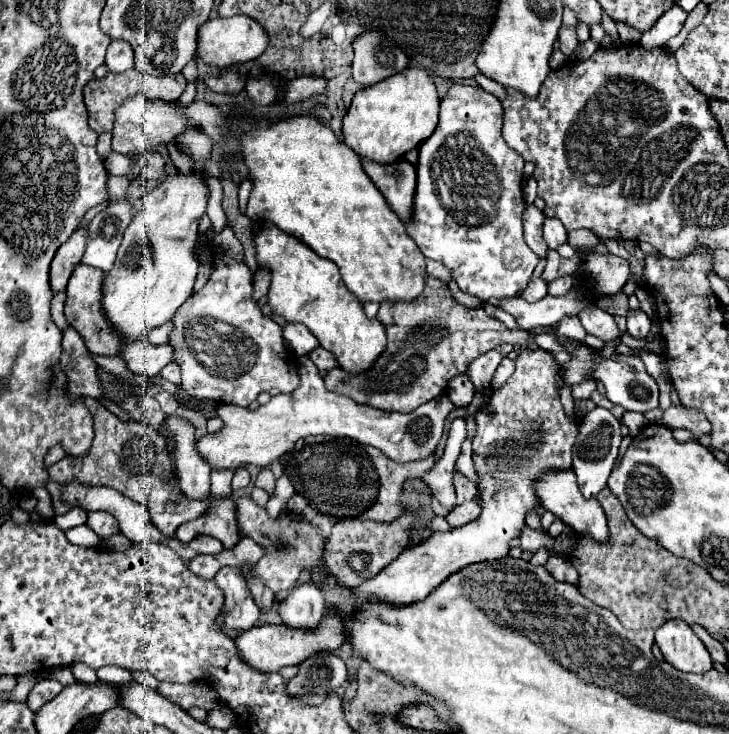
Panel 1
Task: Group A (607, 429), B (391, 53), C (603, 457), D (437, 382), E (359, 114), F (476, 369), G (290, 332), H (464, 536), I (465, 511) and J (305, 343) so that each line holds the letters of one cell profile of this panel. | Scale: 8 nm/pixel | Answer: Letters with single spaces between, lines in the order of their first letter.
A C
B
D
E
F
G J
H
I

